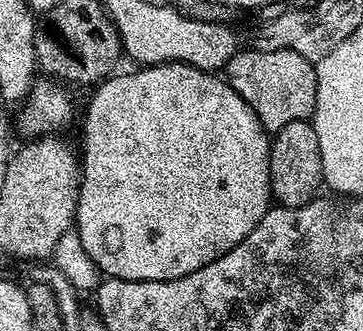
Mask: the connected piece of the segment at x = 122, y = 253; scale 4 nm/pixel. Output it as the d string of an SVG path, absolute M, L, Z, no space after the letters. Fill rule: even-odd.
M152 64L140 67L139 72L127 72L124 76L112 75L94 89L87 104L87 117L83 120L83 156L81 152L81 179L79 205L75 211L75 224L85 246L85 254L93 258L100 273L112 280L172 280L193 270L201 270L209 262L221 258L233 246L237 246L261 222L268 208L272 207L269 158L271 140L263 123L253 110L233 90L222 75L195 68L192 64Z

